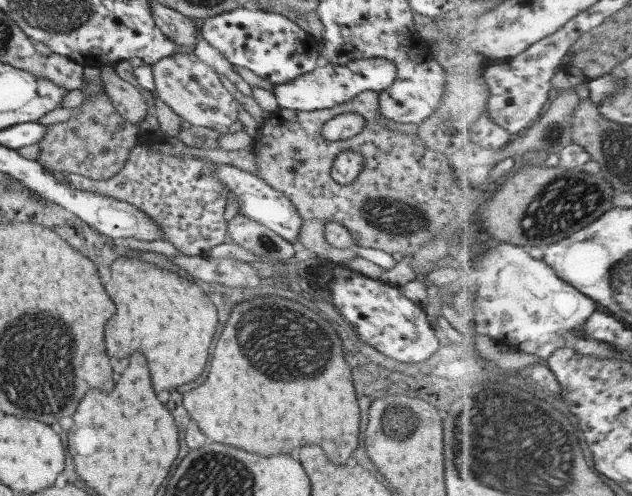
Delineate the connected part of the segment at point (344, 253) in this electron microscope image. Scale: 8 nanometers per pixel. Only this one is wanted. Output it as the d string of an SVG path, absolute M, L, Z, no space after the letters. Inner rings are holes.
M306 220L298 233L297 246L313 252L313 256L330 259L333 263L354 261L358 257L352 248L336 248L325 240L324 231L327 220Z

